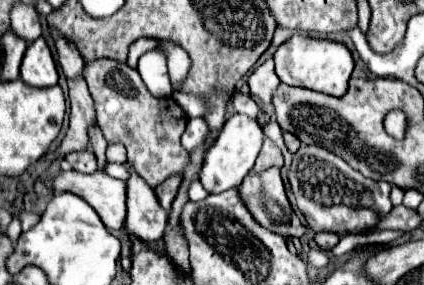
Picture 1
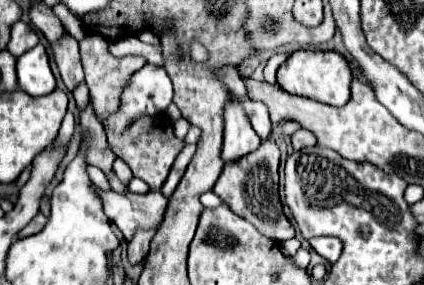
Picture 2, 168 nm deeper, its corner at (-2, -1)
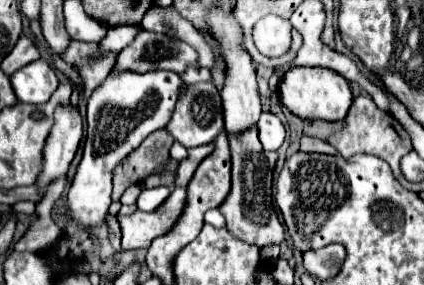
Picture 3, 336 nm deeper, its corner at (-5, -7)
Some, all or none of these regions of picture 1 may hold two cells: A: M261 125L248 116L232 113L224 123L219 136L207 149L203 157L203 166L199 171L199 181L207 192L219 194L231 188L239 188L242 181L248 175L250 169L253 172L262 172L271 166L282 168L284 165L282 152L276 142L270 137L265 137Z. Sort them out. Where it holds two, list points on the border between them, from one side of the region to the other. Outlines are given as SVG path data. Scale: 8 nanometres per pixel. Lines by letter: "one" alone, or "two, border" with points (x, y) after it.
A: two, border (264, 136), (254, 160), (253, 168)

